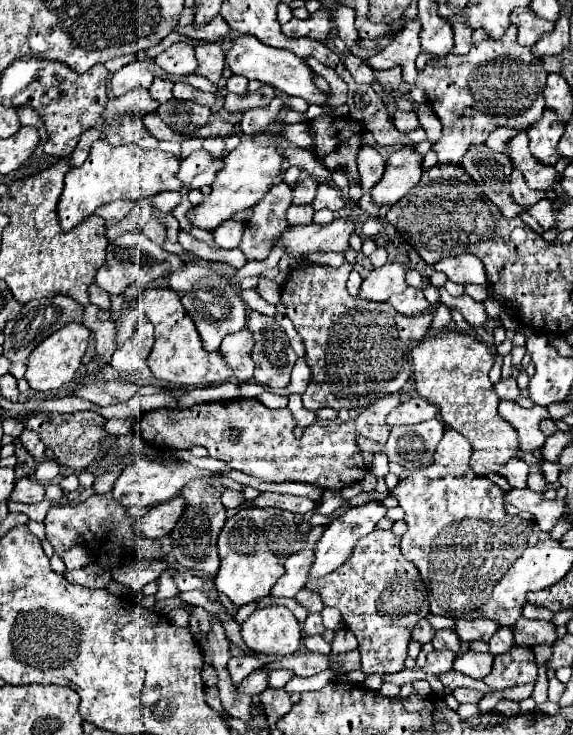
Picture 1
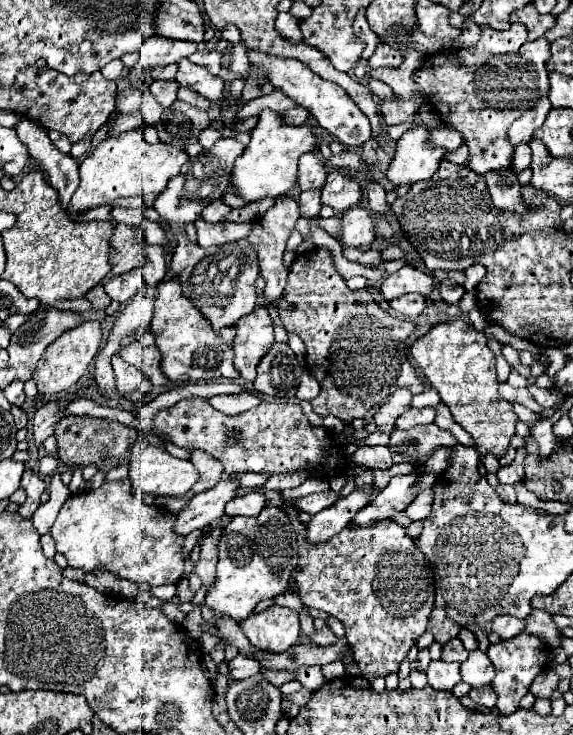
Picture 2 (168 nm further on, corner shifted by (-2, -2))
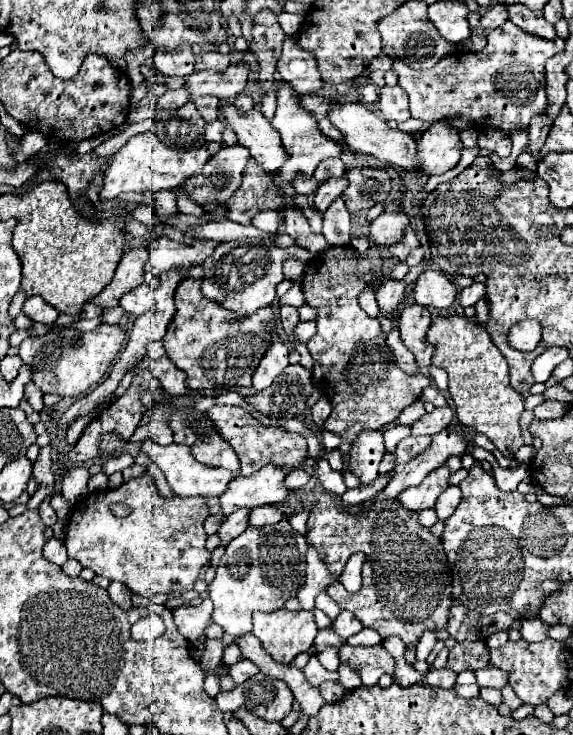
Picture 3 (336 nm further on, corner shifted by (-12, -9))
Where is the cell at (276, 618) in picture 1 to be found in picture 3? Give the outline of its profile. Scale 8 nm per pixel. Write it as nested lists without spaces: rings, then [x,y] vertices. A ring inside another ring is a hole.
[[[278,609],[272,613],[256,613],[252,633],[276,663],[292,663],[298,653],[314,645],[318,627],[312,611]]]

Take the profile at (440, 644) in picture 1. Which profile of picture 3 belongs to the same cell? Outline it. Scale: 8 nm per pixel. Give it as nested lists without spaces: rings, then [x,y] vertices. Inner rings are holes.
[[[484,641],[474,643],[456,643],[448,655],[448,667],[456,673],[460,671],[478,671],[488,667],[488,645]]]

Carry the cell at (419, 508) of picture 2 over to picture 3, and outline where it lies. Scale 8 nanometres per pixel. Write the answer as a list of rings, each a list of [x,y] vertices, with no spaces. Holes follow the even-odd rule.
[[[450,485],[440,497],[438,497],[438,501],[436,501],[436,513],[438,513],[438,519],[448,519],[454,511],[456,511],[456,507],[458,507],[458,503],[462,501],[462,491],[460,491],[460,487],[458,485]]]

